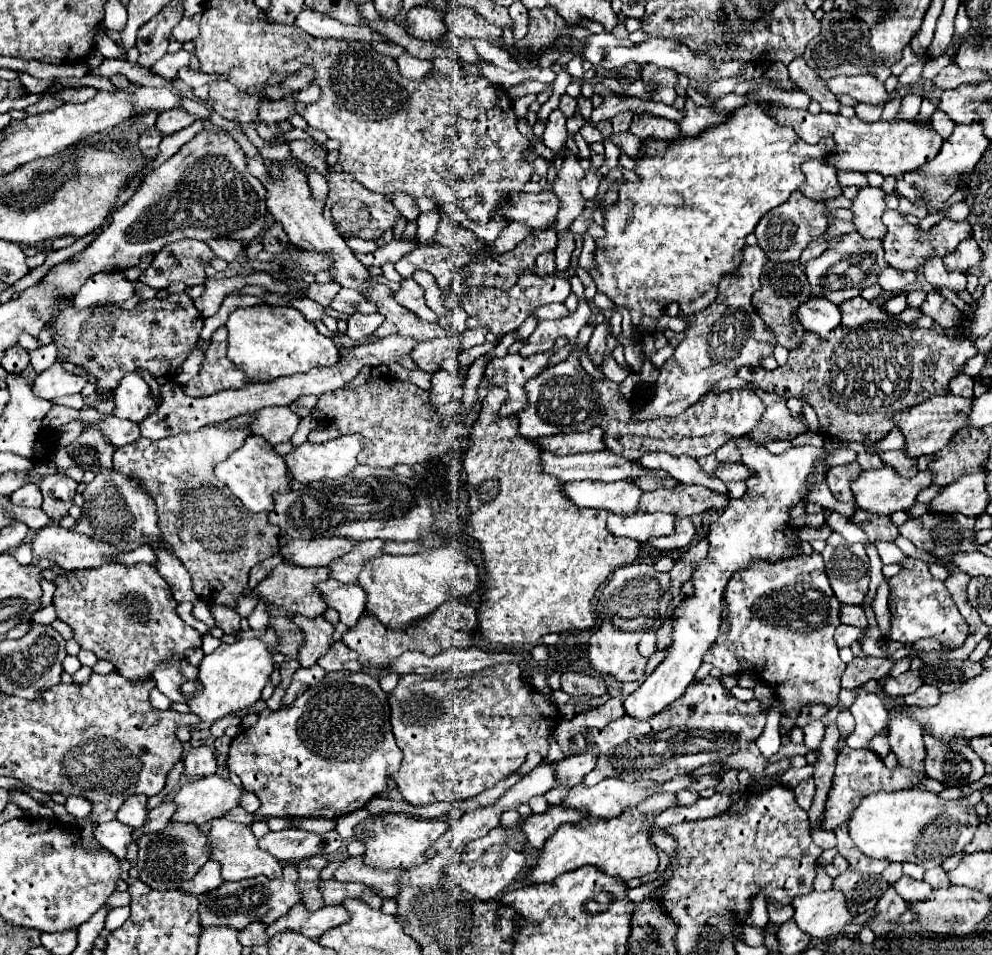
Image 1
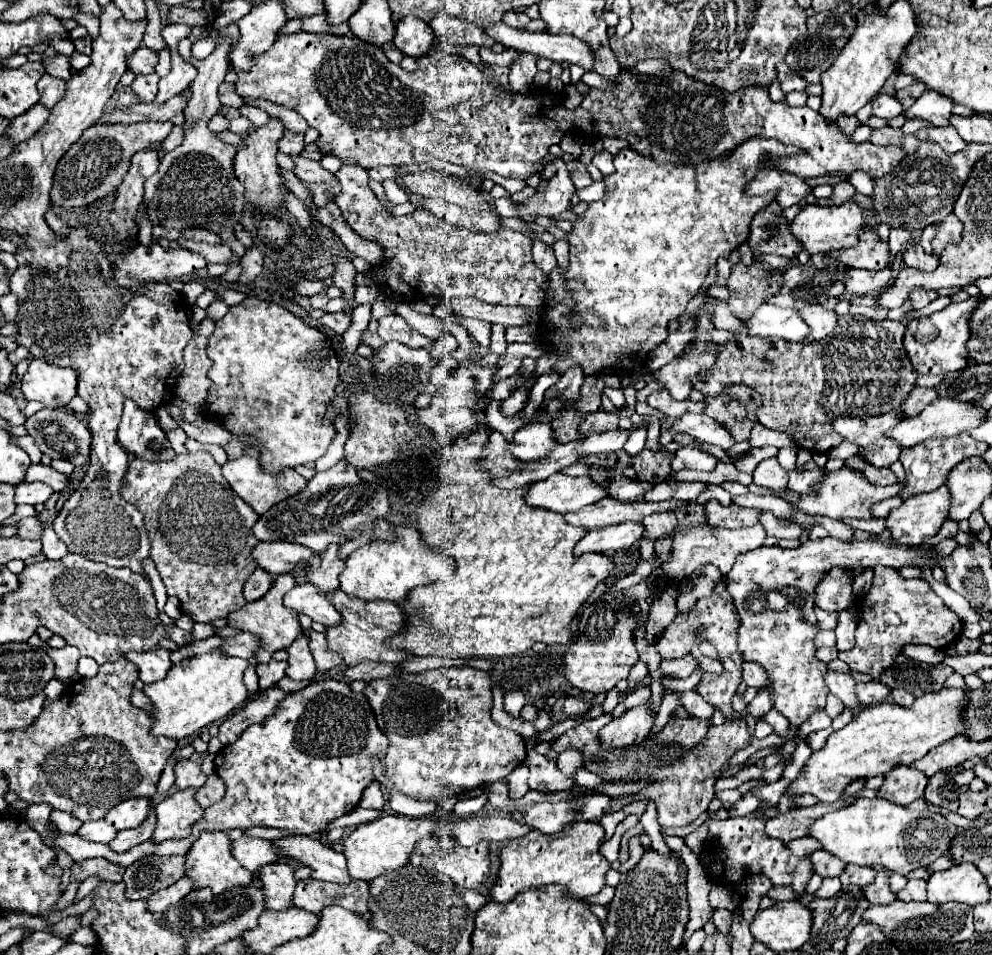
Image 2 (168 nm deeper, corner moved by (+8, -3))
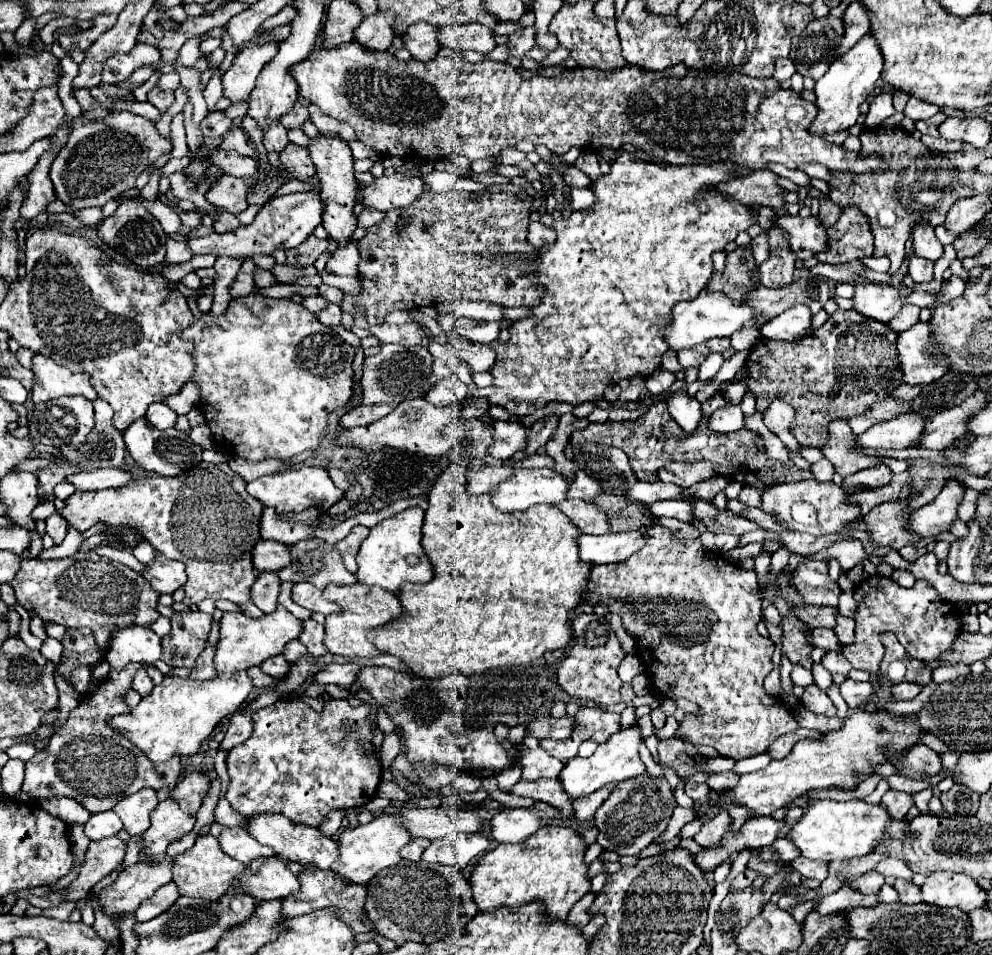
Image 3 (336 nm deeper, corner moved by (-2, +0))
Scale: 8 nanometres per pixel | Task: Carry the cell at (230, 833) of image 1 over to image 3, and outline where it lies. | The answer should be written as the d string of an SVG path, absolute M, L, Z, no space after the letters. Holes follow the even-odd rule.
M203 835L203 837L197 837L191 849L187 849L183 855L177 855L173 865L173 883L179 887L181 895L217 901L221 895L227 893L227 889L233 883L237 883L237 877L241 877L245 869L247 869L245 865L241 865L221 849L219 841L213 835Z

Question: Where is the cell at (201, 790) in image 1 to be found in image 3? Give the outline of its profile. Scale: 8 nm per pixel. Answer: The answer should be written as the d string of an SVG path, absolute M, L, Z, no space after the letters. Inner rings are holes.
M165 799L151 813L151 827L143 833L143 851L151 861L165 859L165 847L195 827L195 817L179 809L177 801Z

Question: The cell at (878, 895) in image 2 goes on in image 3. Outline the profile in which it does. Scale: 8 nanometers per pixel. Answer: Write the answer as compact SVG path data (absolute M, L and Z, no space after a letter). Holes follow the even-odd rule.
M843 885L839 891L827 895L821 899L817 907L819 913L835 913L835 911L843 911L847 907L873 907L879 905L879 895L865 895L865 893L857 893L855 889L849 889L849 885Z

